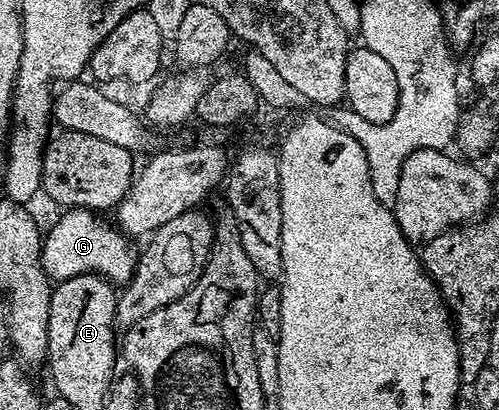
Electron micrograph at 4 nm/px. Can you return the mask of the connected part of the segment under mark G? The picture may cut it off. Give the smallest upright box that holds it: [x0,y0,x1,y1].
[41,209,139,283]

